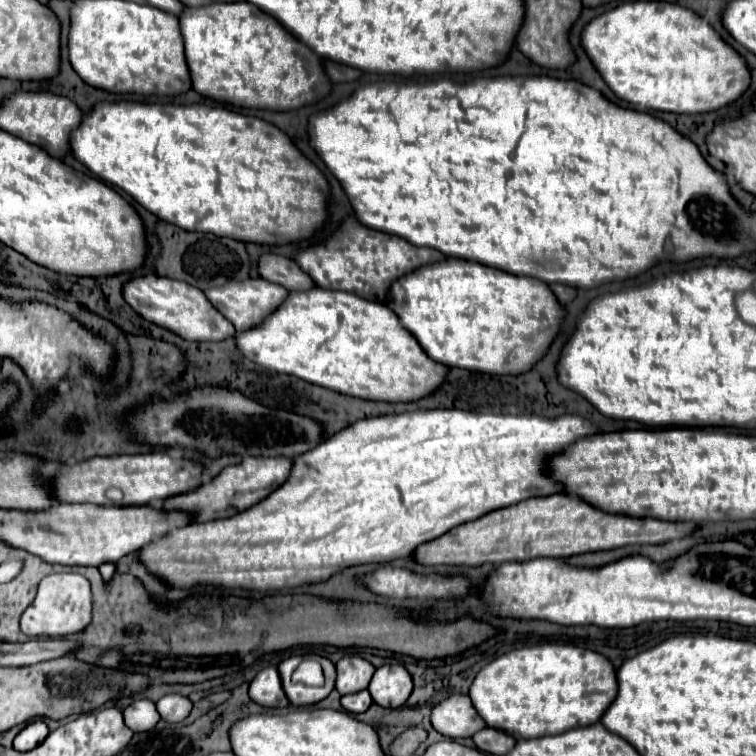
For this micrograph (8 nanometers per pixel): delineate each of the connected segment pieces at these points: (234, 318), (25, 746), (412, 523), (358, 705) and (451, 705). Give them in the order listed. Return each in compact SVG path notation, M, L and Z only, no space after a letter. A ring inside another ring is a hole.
M259 277L259 279L249 279L249 281L237 281L237 285L215 287L215 289L205 291L205 295L235 325L237 331L245 331L245 329L253 329L261 325L269 317L269 313L273 313L289 297L289 291L285 291L277 283L271 283Z
M35 721L29 723L13 741L13 749L17 751L31 751L37 745L41 745L41 741L45 741L45 737L49 735L49 729L43 721Z
M433 409L433 411L413 411L413 413L403 413L403 415L369 417L365 421L353 423L351 427L335 433L333 437L329 437L325 443L317 445L309 453L297 457L287 481L279 489L275 489L269 497L259 501L257 505L253 505L241 513L235 513L231 517L225 517L225 519L215 519L215 521L207 521L207 523L199 523L199 525L185 525L185 527L175 529L173 533L167 533L165 537L153 539L145 547L141 547L139 561L147 567L147 571L151 571L163 583L167 583L169 587L175 587L175 589L191 589L193 585L213 585L213 587L249 589L249 591L279 591L283 587L321 583L321 581L331 579L333 575L339 575L343 569L357 567L357 565L369 565L369 563L387 565L387 563L393 563L397 559L411 555L421 543L433 541L433 539L445 535L449 529L453 529L461 523L473 521L489 511L509 507L509 505L515 505L515 503L531 499L531 497L545 497L545 495L561 493L563 487L557 481L553 481L549 475L545 475L547 459L553 453L559 453L563 447L571 445L573 441L587 437L587 435L593 435L593 433L597 433L597 429L589 421L585 421L581 417L573 417L573 415L563 415L555 421L549 421L549 419L543 419L537 415L493 415L493 413L483 415L483 413L461 411L461 409Z
M363 691L363 693L353 693L353 695L343 695L341 697L341 705L345 711L349 713L363 713L371 707L373 699L369 695L369 691Z
M451 695L435 705L431 713L431 723L441 735L451 739L473 737L477 731L487 727L487 723L473 709L469 695Z

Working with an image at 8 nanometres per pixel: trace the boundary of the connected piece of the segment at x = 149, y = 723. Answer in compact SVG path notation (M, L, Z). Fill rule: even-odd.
M139 699L135 703L131 703L125 711L125 725L129 729L133 729L135 733L145 733L151 731L157 723L159 723L159 713L155 709L155 703L149 699Z

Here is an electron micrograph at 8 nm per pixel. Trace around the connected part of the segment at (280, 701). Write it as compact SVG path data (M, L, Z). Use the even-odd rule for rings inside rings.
M267 667L263 669L249 685L249 697L261 705L261 707L269 707L269 709L283 709L289 707L289 699L283 693L281 687L281 677L279 671L275 667Z

